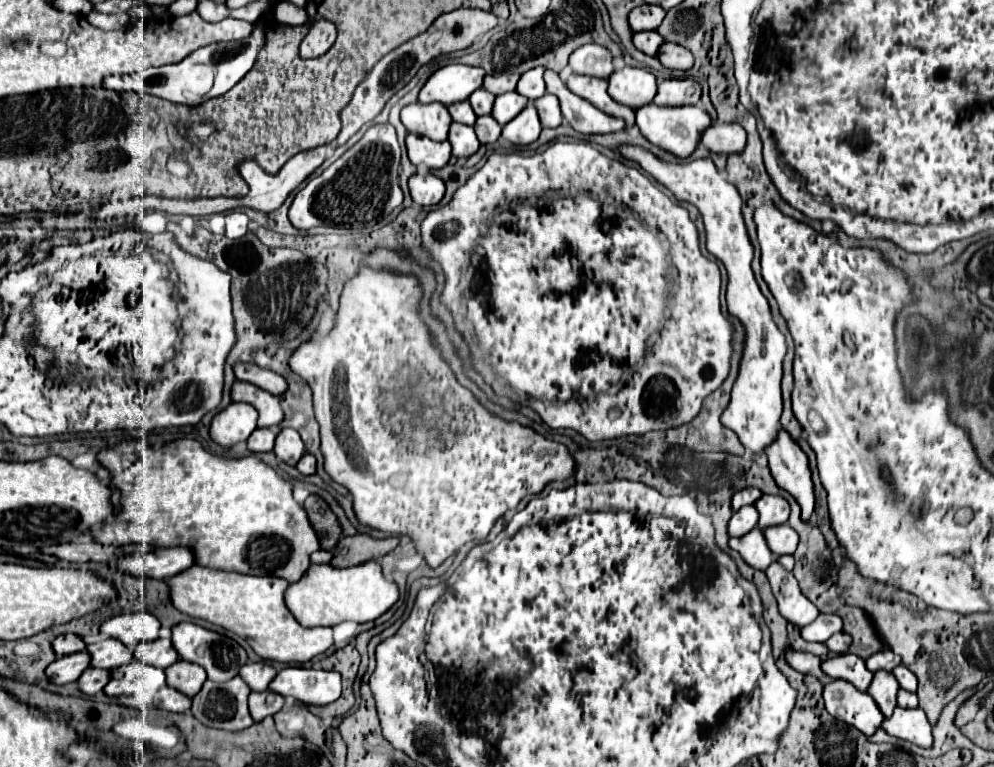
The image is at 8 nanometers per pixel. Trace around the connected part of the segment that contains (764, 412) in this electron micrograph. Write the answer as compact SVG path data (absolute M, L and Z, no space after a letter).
M622 145L620 155L636 161L646 173L650 173L658 183L662 183L678 201L686 201L698 207L704 229L706 229L706 249L716 259L720 259L728 271L728 291L726 303L728 313L736 317L744 327L744 353L740 359L738 377L732 387L732 401L722 413L720 421L724 427L732 429L742 445L752 453L762 453L766 445L774 439L780 429L780 413L782 413L782 393L780 393L780 379L782 379L782 357L786 355L786 341L778 327L772 321L770 305L762 295L754 273L752 273L752 257L754 247L750 243L740 207L742 199L738 191L718 173L710 159L696 159L690 163L664 163L652 153L642 147Z

